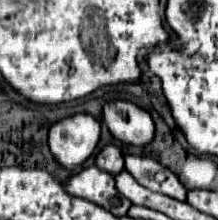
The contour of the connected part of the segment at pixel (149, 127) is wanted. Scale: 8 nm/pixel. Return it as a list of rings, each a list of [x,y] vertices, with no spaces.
[[[116,100],[106,104],[104,122],[112,136],[128,146],[148,146],[154,140],[154,122],[150,114],[132,102]]]

